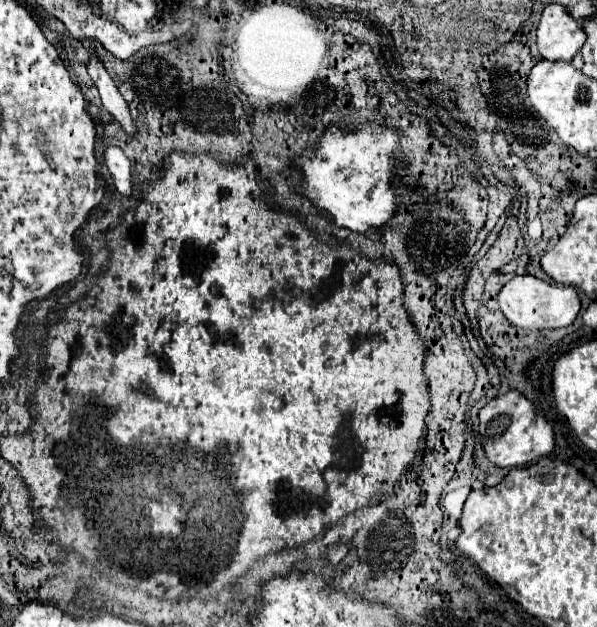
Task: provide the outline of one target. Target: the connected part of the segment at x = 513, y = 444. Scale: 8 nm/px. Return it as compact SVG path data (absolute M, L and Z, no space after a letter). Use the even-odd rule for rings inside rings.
M509 390L503 396L493 398L479 410L481 444L487 458L503 468L519 468L537 462L547 456L555 446L555 432L535 404L519 390ZM485 430L485 432L483 432Z

